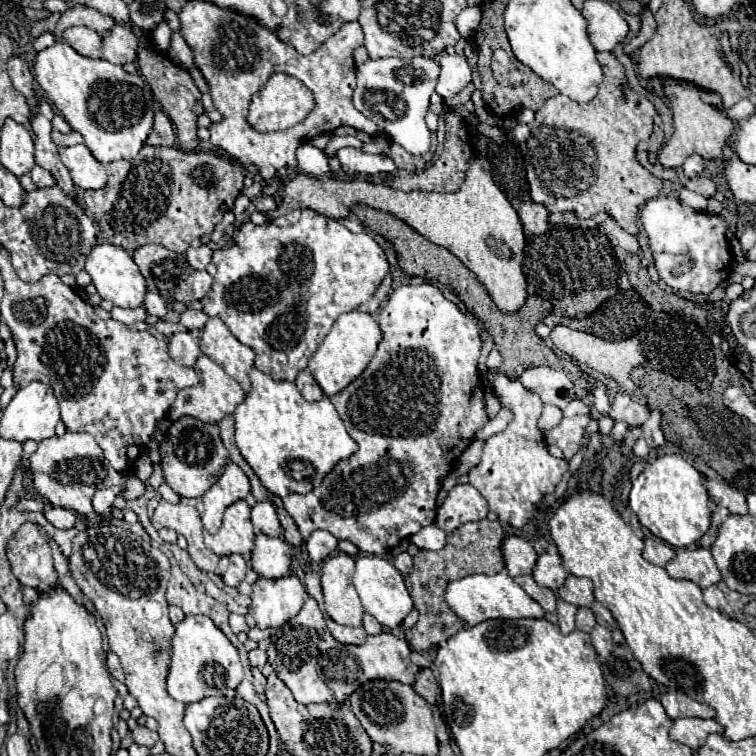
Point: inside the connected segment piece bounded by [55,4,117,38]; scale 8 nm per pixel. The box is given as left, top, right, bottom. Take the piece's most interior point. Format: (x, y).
(78, 15)

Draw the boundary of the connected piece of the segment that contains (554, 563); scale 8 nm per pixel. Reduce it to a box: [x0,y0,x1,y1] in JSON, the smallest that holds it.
[533,552,567,590]

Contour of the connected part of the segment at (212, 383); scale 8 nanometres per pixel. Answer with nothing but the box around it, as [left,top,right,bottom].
[171,356,245,424]

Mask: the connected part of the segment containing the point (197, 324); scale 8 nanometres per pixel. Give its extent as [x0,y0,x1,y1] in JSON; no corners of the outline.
[181,308,209,332]

